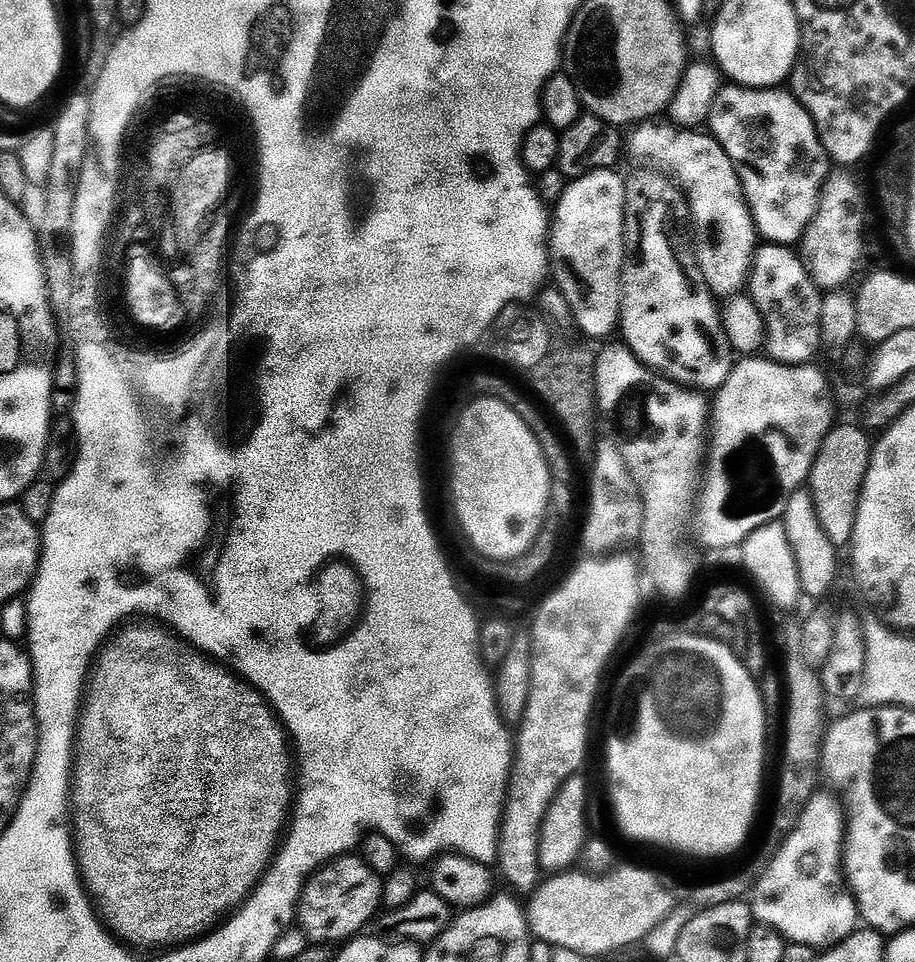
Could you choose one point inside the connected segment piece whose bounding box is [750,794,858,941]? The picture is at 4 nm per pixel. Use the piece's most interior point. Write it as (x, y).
(810, 860)

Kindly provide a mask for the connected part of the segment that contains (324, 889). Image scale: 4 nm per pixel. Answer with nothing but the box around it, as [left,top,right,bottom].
[295,854,385,945]

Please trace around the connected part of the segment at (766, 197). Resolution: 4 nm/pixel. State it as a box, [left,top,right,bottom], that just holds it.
[711,87,830,245]

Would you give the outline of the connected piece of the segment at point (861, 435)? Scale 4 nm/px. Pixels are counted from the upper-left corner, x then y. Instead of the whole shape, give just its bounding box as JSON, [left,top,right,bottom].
[806,423,874,550]

